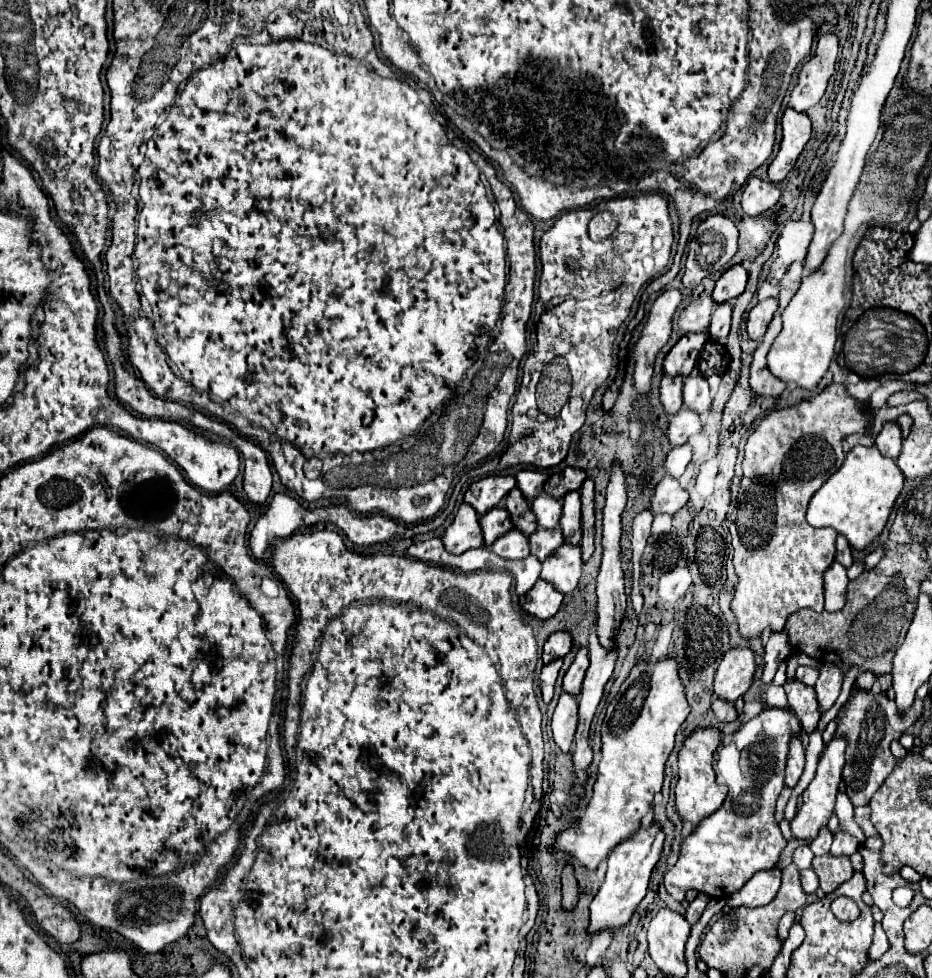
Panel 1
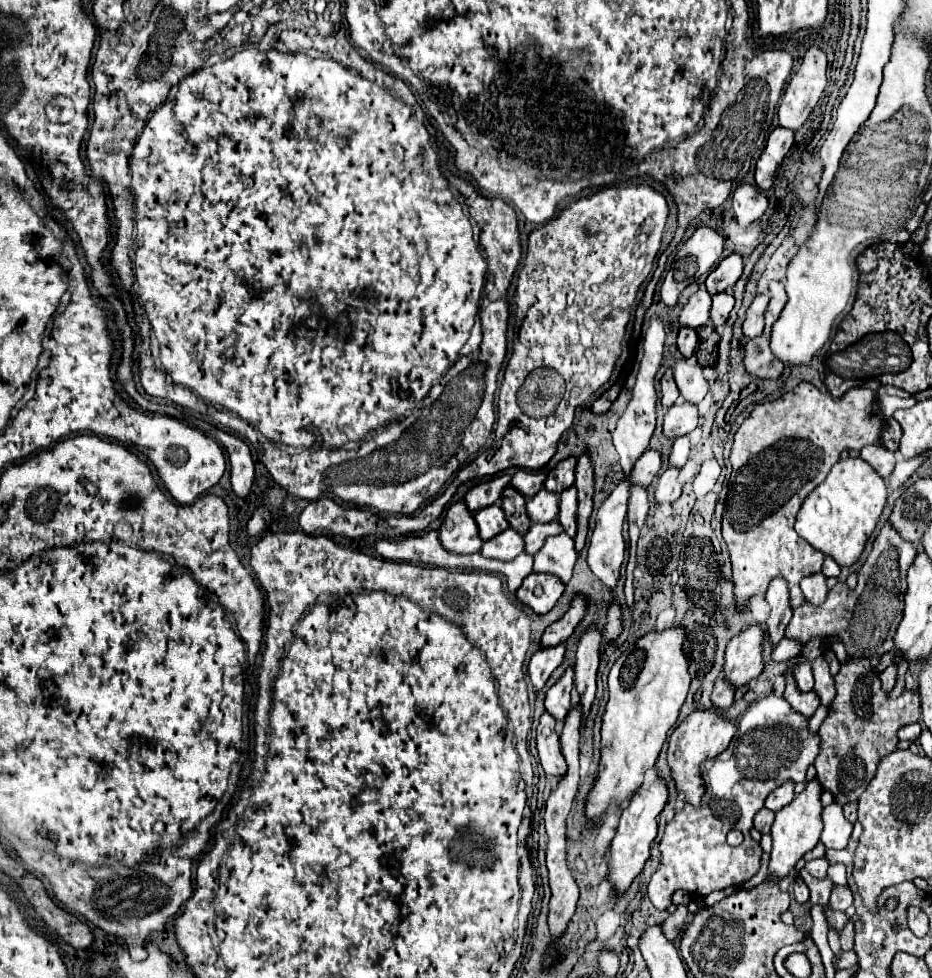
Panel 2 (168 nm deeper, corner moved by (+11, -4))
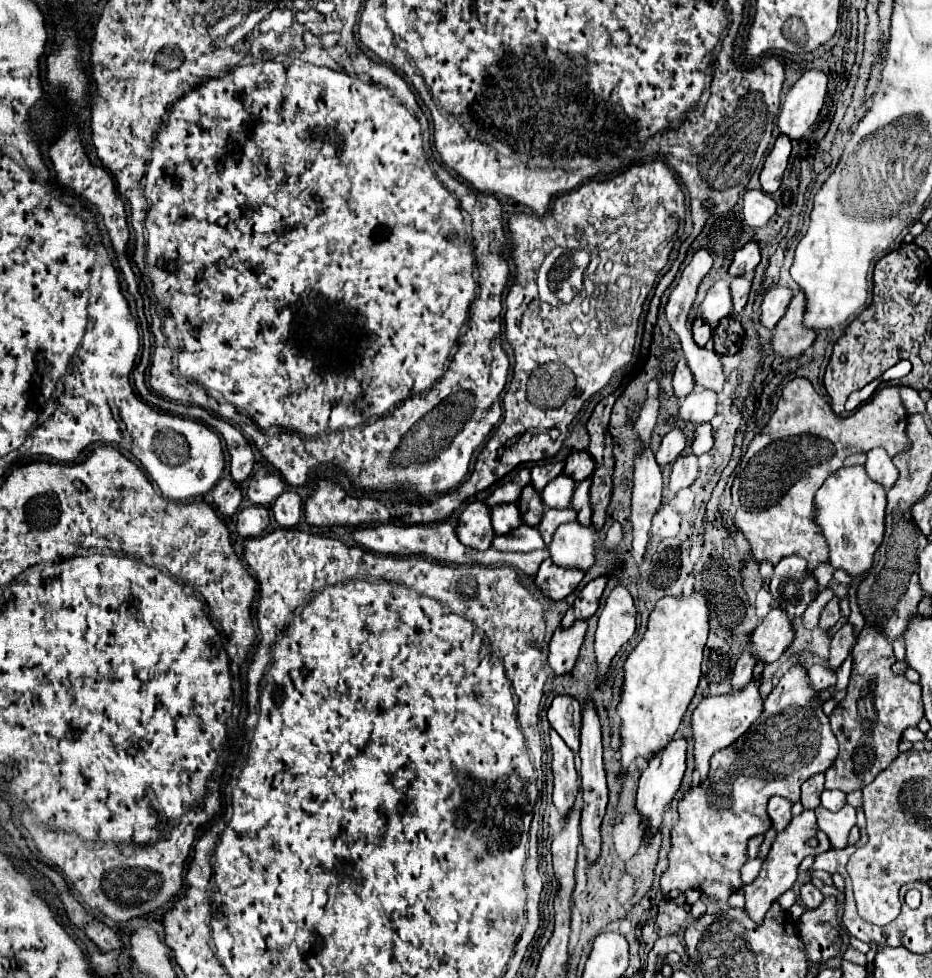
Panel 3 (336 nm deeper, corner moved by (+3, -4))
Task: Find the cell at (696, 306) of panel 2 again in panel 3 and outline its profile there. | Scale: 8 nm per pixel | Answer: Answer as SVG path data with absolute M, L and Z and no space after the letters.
M719 280L715 282L705 300L699 306L701 318L707 320L711 328L717 328L717 324L731 314L731 292L729 292L729 280Z

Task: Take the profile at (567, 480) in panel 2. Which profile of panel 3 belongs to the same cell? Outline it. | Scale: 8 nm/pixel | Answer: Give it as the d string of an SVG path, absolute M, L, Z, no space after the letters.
M573 452L569 454L569 458L565 460L565 468L563 468L563 474L573 478L575 482L581 482L585 478L591 476L595 464L593 464L593 458L589 456L589 452Z

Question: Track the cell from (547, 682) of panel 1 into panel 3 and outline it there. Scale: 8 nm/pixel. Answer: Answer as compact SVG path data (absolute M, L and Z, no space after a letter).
M575 622L571 628L557 628L551 644L549 644L549 666L555 676L567 674L579 654L579 648L583 644L583 636L587 630L587 622Z

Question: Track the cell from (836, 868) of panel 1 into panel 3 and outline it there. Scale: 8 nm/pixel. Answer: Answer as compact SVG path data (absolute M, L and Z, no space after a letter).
M827 896L819 908L807 910L799 920L799 938L805 944L807 956L813 962L823 962L839 954L841 930L837 924L835 896Z

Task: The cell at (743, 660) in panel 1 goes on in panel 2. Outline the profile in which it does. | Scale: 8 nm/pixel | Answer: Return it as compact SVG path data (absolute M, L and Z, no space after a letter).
M755 624L729 640L725 652L725 678L731 684L743 686L763 672L763 636L763 628Z

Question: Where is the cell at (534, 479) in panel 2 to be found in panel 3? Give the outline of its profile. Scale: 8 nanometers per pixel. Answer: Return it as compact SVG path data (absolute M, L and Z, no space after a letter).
M549 462L549 464L537 464L531 468L531 484L541 492L553 478L557 478L563 470L563 462Z

